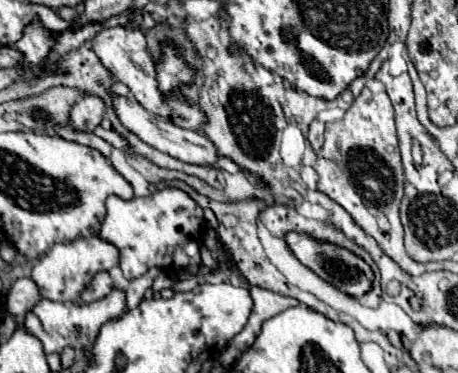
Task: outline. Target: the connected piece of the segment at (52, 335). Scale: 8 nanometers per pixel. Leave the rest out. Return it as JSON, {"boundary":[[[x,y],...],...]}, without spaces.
{"boundary":[[[40,299],[24,317],[24,323],[22,327],[32,333],[34,337],[38,337],[44,345],[44,351],[46,353],[62,353],[64,347],[84,347],[88,343],[84,341],[78,341],[78,327],[74,325],[74,315],[70,313],[70,309],[62,303],[56,303],[56,301],[48,301],[48,299]]]}

